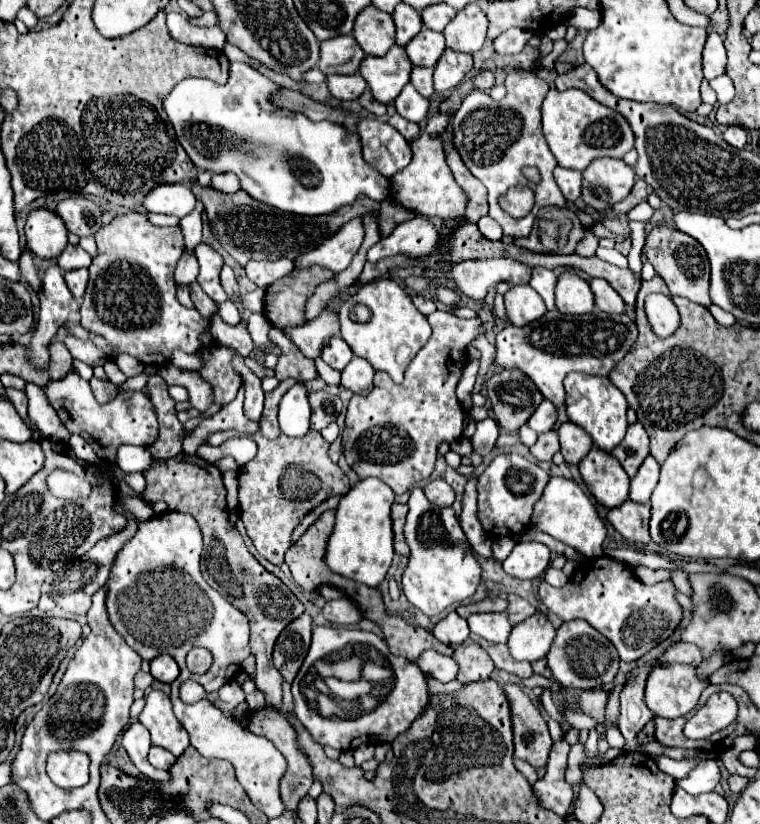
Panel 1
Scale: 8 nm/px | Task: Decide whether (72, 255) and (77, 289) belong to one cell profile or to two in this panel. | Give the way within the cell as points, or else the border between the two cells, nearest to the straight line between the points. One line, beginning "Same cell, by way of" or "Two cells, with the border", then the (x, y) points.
Two cells, with the border (64, 273), (70, 272), (71, 270), (78, 270), (79, 268), (88, 269)

